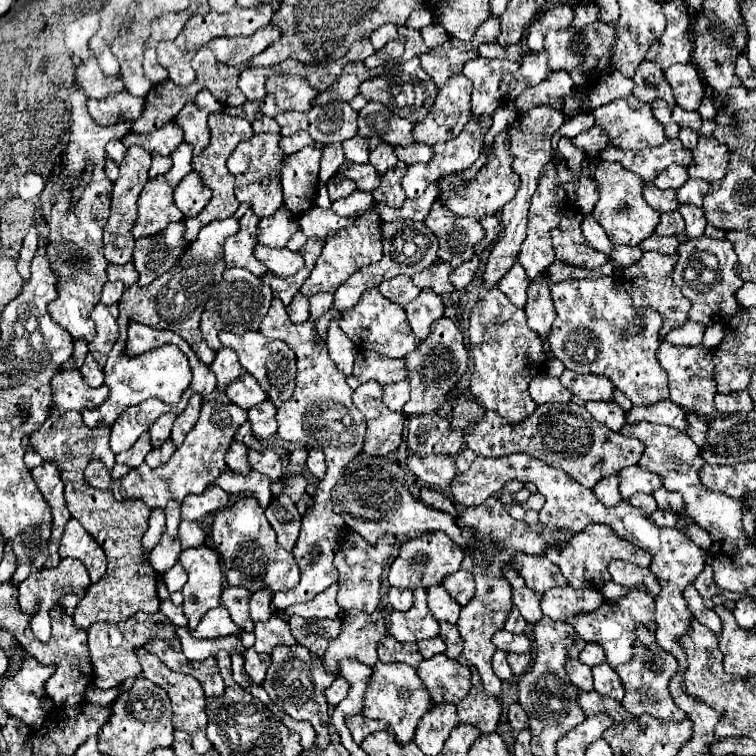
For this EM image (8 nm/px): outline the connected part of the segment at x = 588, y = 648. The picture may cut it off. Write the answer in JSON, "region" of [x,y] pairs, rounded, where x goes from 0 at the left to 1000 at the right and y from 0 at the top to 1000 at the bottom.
{"region":[[[774,852],[771,862],[766,865],[766,873],[776,881],[792,881],[800,876],[800,865],[798,865],[798,857],[792,852]]]}

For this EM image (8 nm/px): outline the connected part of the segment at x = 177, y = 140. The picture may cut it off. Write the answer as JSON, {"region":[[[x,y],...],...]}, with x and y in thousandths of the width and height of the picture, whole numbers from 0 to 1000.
{"region":[[[224,161],[205,175],[163,180],[163,190],[168,196],[171,193],[187,193],[197,204],[213,204],[213,206],[224,206],[239,188],[242,188],[242,175],[231,161]]]}

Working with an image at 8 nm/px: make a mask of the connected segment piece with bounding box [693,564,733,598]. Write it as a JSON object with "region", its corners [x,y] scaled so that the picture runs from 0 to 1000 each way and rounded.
{"region":[[[933,746],[927,762],[922,762],[922,767],[917,770],[917,775],[922,778],[922,783],[925,783],[930,791],[940,791],[940,788],[948,788],[948,786],[956,786],[956,788],[962,788],[962,791],[970,791],[967,786],[962,786],[959,780],[954,780],[954,778],[946,772],[943,759],[946,759],[946,757],[943,757],[943,749],[940,749],[940,746]]]}

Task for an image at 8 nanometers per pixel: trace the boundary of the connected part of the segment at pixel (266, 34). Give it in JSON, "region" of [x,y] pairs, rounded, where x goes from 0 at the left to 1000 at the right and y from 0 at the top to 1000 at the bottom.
{"region":[[[353,34],[327,50],[282,50],[276,56],[276,63],[287,74],[287,79],[324,93],[327,82],[337,71],[348,69],[348,63],[353,63],[369,48],[372,48],[372,42],[366,37]]]}

